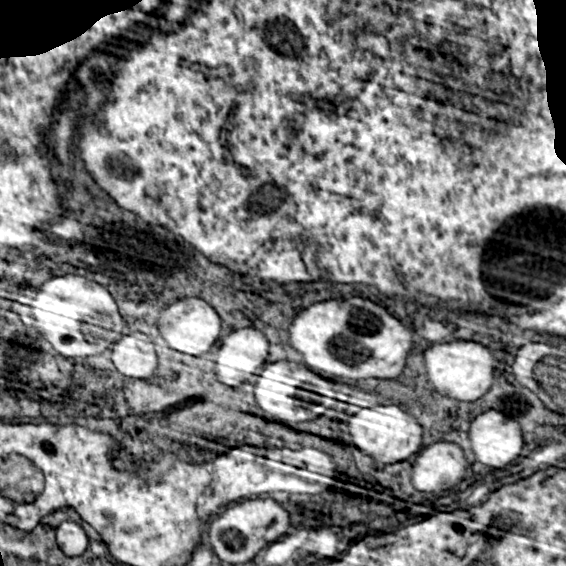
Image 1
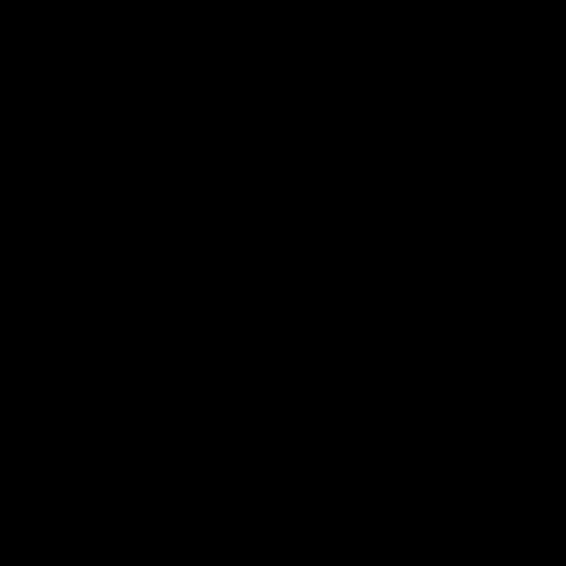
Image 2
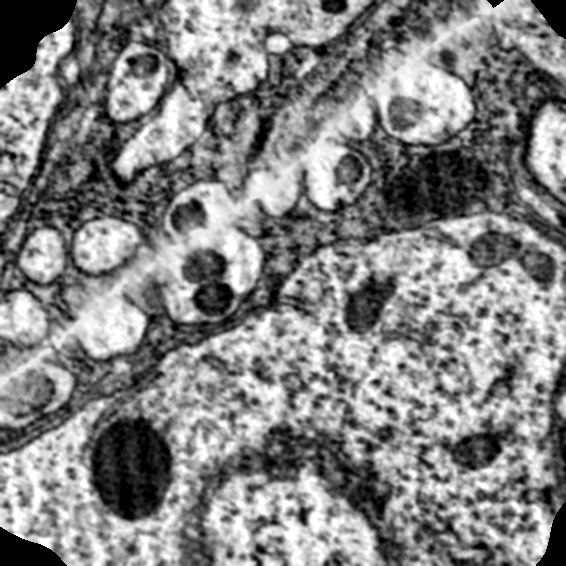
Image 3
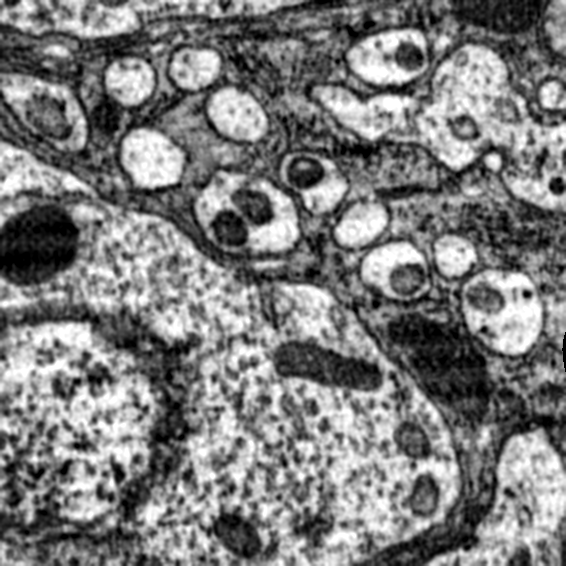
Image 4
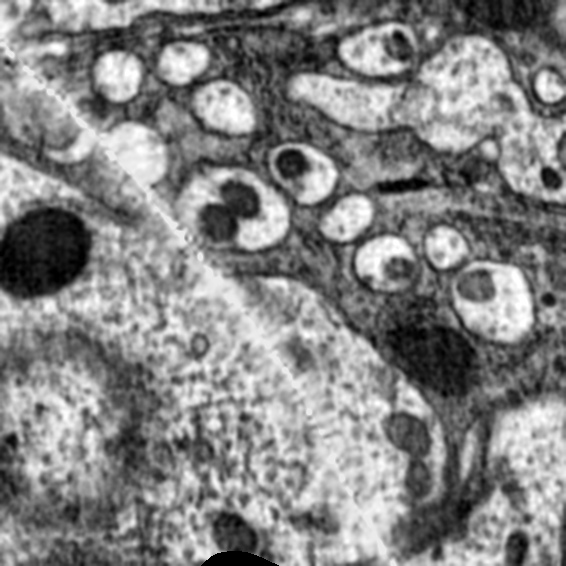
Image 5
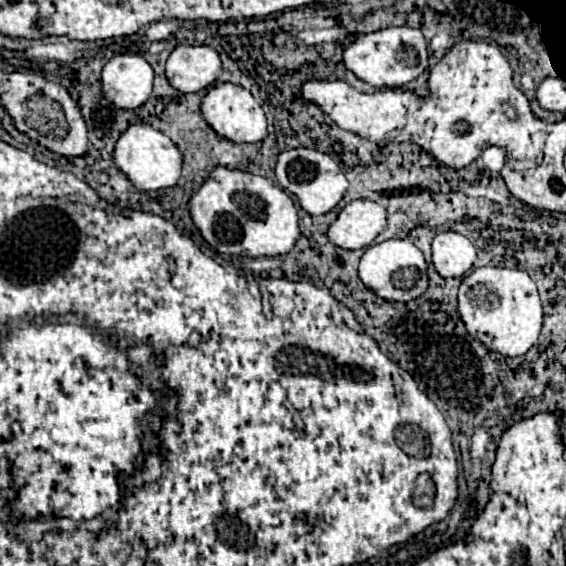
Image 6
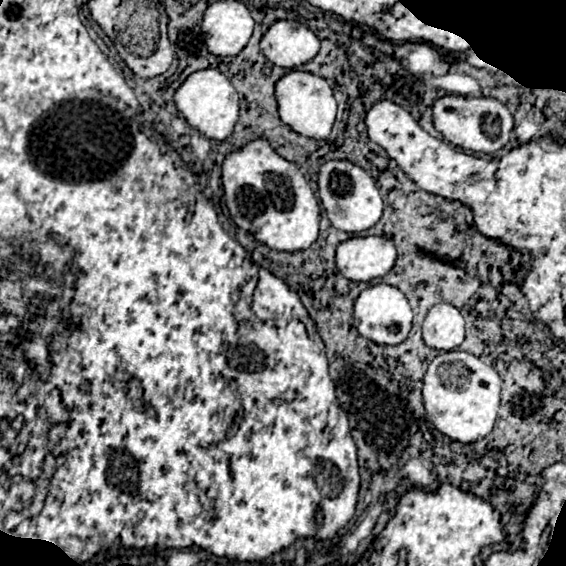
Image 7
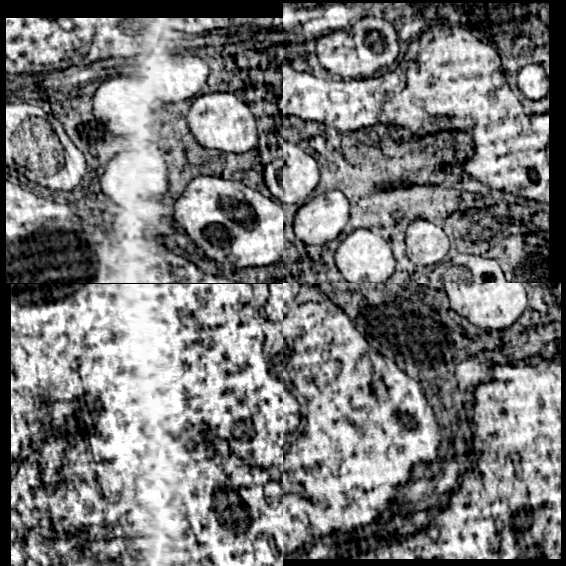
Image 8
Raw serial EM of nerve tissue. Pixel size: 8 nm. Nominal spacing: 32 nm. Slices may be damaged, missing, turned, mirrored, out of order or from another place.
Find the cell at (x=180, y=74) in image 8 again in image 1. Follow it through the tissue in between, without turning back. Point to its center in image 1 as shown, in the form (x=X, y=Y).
(x=441, y=466)

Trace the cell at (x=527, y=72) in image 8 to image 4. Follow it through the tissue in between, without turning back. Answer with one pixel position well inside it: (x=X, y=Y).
(x=553, y=95)

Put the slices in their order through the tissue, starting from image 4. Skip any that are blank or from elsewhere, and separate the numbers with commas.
4, 6, 3, 5, 7, 1, 8

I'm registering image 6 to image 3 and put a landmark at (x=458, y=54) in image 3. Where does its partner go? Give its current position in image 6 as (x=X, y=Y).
(x=560, y=310)

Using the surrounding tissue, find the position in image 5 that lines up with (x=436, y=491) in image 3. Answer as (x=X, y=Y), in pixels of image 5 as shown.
(x=181, y=523)

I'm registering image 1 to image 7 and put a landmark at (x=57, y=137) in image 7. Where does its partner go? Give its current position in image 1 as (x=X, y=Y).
(x=550, y=245)

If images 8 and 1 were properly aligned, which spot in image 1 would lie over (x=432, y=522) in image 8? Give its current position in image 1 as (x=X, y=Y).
(x=72, y=74)

